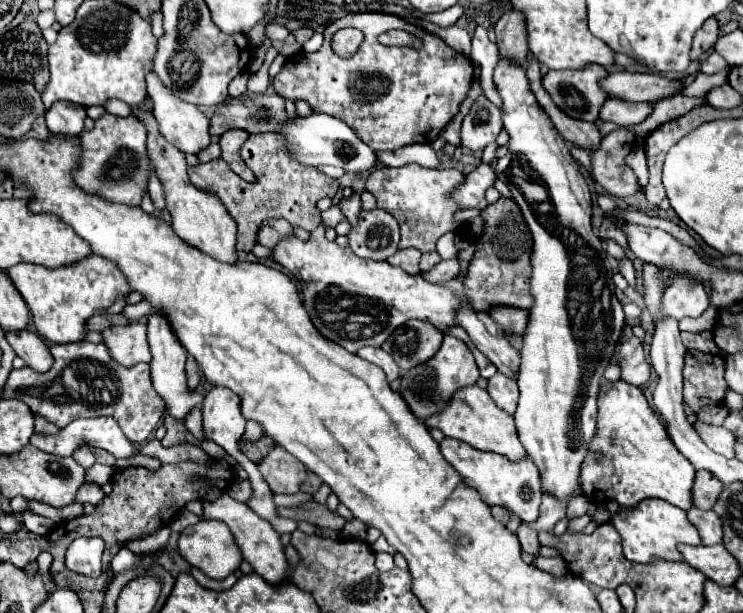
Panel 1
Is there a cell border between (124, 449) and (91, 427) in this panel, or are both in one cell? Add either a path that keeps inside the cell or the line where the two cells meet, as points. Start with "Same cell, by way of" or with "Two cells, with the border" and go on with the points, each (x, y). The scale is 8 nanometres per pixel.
Same cell, by way of (110, 433)

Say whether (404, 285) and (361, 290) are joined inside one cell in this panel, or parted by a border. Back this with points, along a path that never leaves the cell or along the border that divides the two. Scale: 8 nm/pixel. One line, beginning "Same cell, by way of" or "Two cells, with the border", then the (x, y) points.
Same cell, by way of (401, 282)

